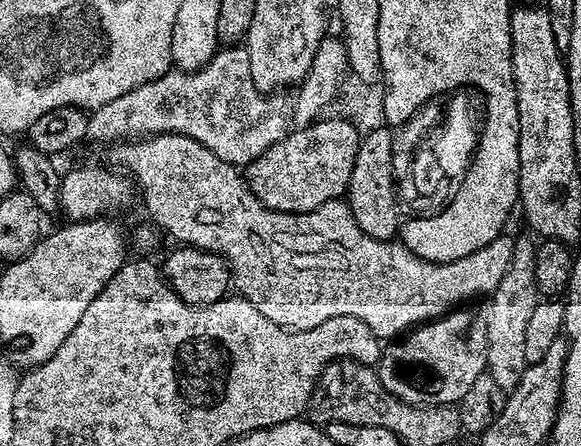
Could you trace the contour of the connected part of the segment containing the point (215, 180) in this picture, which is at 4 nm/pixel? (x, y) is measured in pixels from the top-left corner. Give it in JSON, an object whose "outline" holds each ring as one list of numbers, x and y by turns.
{"outline":[[165,133,163,135,141,137,135,141,120,141,111,148,111,151,113,161,121,163,121,165,116,165,119,165,131,176,139,194,140,191,144,194,144,203,148,206,149,213,152,214,153,221,151,220,151,222,157,228,160,226,170,238,176,239,172,241,177,244,197,247,203,251,221,255,225,263,228,264,231,286,235,290,236,287,240,290,237,291,239,298,250,301,250,305,254,305,254,309,258,309,258,313,262,313,262,317,274,321,274,325,287,327,290,331,314,329,318,325,322,325,322,321,330,321,330,317,346,317,349,315,350,317,358,317,358,321,366,321,366,325,370,325,372,332,382,341,392,341,403,336,405,332,417,325,423,325,433,319,440,318,441,315,448,314,450,309,463,304,460,303,463,299,472,299,475,295,490,296,502,277,506,276,506,271,510,268,511,258,514,257,516,239,513,236,508,236,508,233,502,233,494,241,490,241,490,245,482,245,482,249,470,253,470,257,458,257,458,261,450,261,449,263,431,263,422,257,418,257,409,247,404,246,399,241,366,237,366,233,362,233,362,229,358,229,358,221,354,221,354,213,350,213,347,202,343,198,326,201,318,209,307,211,301,215,296,215,292,211,275,211,266,205,262,205,262,201,258,201,258,197,254,197,254,193,248,187,247,178,241,172,239,175,236,172,239,170,233,164,222,161,222,157,210,153,210,149,206,149,206,145,202,145,185,135]]}

